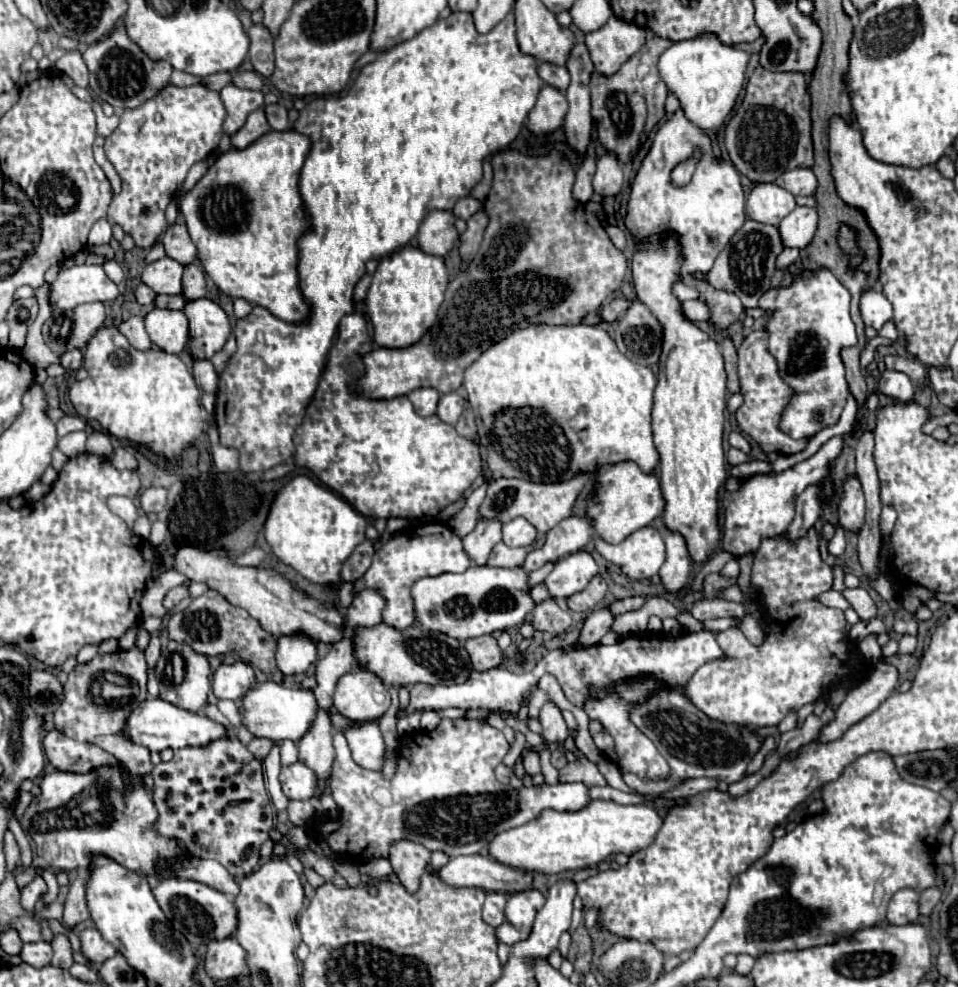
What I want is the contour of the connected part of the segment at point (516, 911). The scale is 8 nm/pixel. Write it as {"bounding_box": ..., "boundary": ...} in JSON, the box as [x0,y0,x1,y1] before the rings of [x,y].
{"bounding_box":[505,889,545,933],"boundary":[[[535,889],[513,893],[507,901],[505,917],[513,927],[517,927],[523,933],[529,933],[533,927],[533,919],[537,911],[543,907],[543,903],[545,903],[545,897]]]}

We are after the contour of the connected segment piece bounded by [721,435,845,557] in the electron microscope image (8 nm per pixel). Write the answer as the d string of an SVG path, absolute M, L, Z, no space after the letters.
M843 435L831 437L827 443L821 445L821 449L813 457L809 457L809 459L793 465L791 469L775 473L775 475L751 475L751 477L745 477L741 481L743 485L737 491L726 492L723 495L723 499L721 499L721 503L723 503L723 517L725 517L725 525L723 525L723 551L727 551L727 553L731 553L735 557L743 557L747 553L753 553L759 547L761 539L773 537L773 535L783 535L787 531L787 527L791 525L791 521L793 521L793 499L797 499L797 495L807 485L817 483L817 481L821 481L827 475L827 471L831 469L831 465L841 455L843 443L845 443Z

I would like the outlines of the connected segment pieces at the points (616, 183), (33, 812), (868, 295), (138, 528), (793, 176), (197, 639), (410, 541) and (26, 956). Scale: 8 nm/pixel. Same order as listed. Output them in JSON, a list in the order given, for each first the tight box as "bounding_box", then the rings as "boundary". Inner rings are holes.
[{"bounding_box":[593,153,623,197],"boundary":[[[605,153],[597,159],[597,171],[593,177],[593,189],[595,193],[609,197],[617,195],[623,185],[623,171],[613,153]]]},{"bounding_box":[17,767,237,895],"boundary":[[[99,767],[89,775],[73,775],[63,771],[53,771],[43,775],[39,787],[41,793],[33,797],[31,805],[19,819],[21,829],[31,837],[35,845],[33,865],[17,875],[17,885],[25,887],[29,881],[35,879],[39,869],[63,869],[71,871],[77,867],[89,867],[95,857],[107,857],[139,875],[175,875],[183,879],[201,881],[217,891],[237,895],[235,879],[221,867],[217,861],[211,859],[197,859],[185,857],[183,843],[175,839],[165,839],[157,833],[155,821],[157,811],[153,807],[151,795],[147,789],[127,791],[125,781],[121,779],[123,769],[117,767]],[[165,857],[173,859],[171,869],[163,869],[161,873],[155,871],[155,859]]]},{"bounding_box":[859,289,893,331],"boundary":[[[879,289],[863,291],[859,307],[861,307],[861,317],[865,325],[875,327],[877,331],[883,327],[883,323],[887,323],[893,317],[893,307]]]},{"bounding_box":[133,513,151,540],"boundary":[[[143,513],[137,521],[135,521],[133,531],[135,531],[135,535],[141,535],[144,540],[149,537],[149,531],[151,531],[151,521],[149,521],[149,517],[147,517],[145,513]]]},{"bounding_box":[777,169,817,195],"boundary":[[[791,169],[777,177],[779,187],[787,189],[793,195],[813,195],[817,189],[817,179],[811,169]]]},{"bounding_box":[169,589,277,675],"boundary":[[[209,589],[201,597],[193,599],[193,603],[171,615],[169,625],[169,639],[179,641],[179,643],[191,643],[195,651],[201,651],[203,655],[225,655],[233,653],[241,661],[253,665],[255,669],[271,675],[277,671],[275,665],[275,649],[277,649],[277,639],[269,631],[265,631],[257,619],[253,619],[245,609],[231,605],[223,595],[217,591]]]},{"bounding_box":[353,523,473,629],"boundary":[[[423,523],[415,525],[395,537],[391,537],[387,543],[379,547],[379,551],[373,557],[371,569],[353,583],[353,595],[357,595],[363,589],[377,589],[383,599],[385,599],[385,609],[383,609],[383,623],[393,627],[393,629],[407,629],[417,623],[415,617],[415,603],[411,597],[411,585],[417,579],[423,577],[437,577],[443,573],[463,573],[469,569],[473,563],[463,551],[461,539],[453,533],[451,527],[445,523]],[[423,533],[423,535],[419,535]]]},{"bounding_box":[21,941,53,967],"boundary":[[[37,941],[37,943],[25,943],[21,949],[21,959],[33,967],[45,967],[51,963],[53,951],[51,943],[47,941]]]}]

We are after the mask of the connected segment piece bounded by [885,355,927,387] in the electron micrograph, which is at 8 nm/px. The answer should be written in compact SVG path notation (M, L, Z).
M887 355L885 357L887 369L893 367L895 371L905 371L917 387L923 387L927 383L927 369L915 359L915 357L901 357L901 355Z

